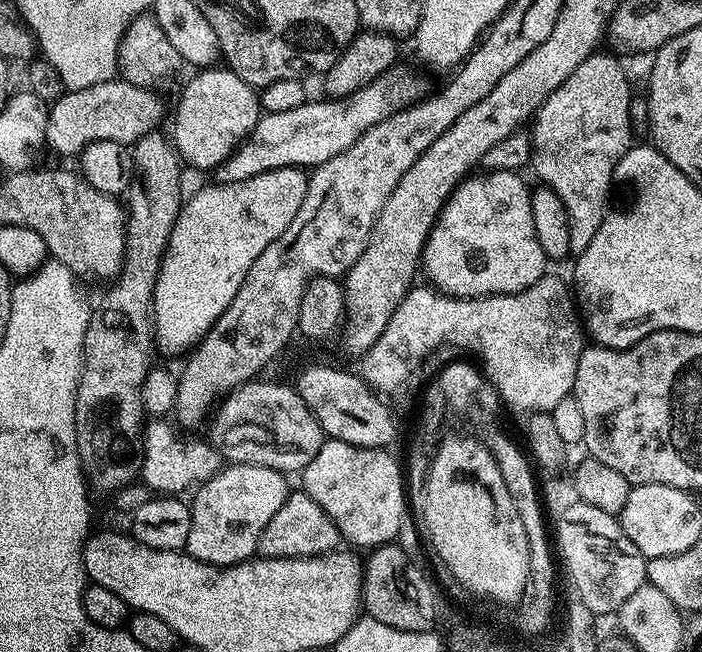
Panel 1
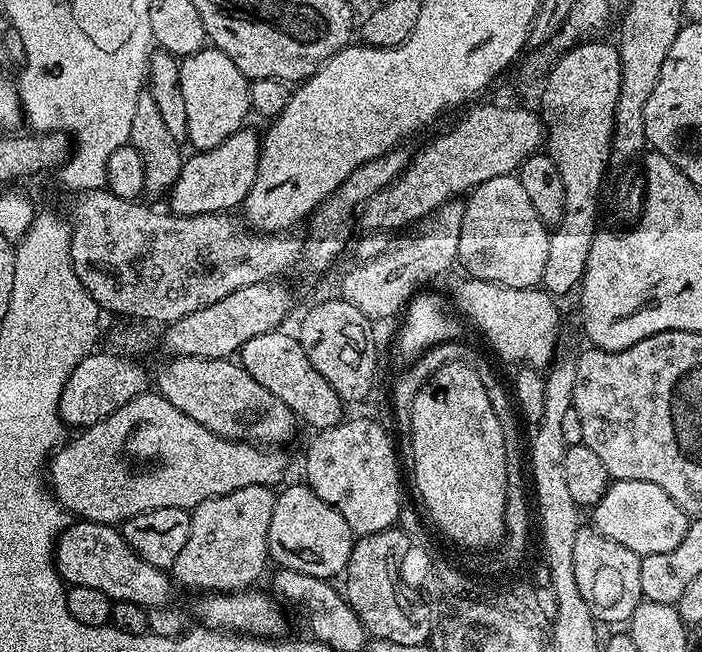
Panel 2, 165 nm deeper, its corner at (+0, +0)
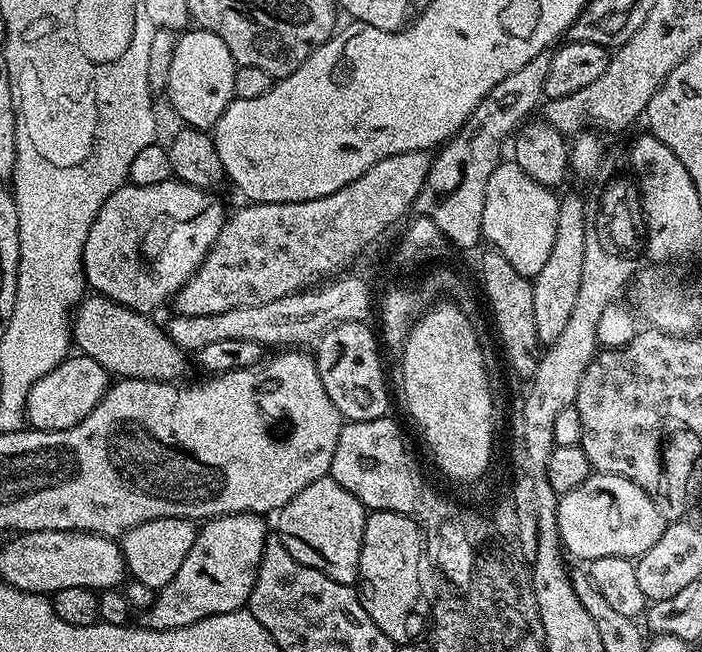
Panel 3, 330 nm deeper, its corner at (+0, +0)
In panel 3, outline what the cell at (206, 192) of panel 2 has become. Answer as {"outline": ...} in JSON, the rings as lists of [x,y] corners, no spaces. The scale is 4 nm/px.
{"outline":[[[175,178],[158,182],[158,186],[138,186],[126,182],[98,210],[98,218],[90,226],[84,243],[84,279],[93,293],[108,296],[135,312],[152,314],[155,308],[171,301],[187,284],[216,244],[226,219],[224,204],[215,191],[190,186]]]}

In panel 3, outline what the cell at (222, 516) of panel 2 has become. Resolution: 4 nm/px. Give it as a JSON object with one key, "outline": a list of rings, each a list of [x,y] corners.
{"outline":[[[235,512],[203,521],[194,538],[194,546],[190,546],[190,554],[186,554],[178,574],[157,591],[154,606],[143,613],[143,623],[154,630],[174,630],[202,622],[202,618],[214,614],[241,611],[254,590],[264,541],[270,536],[269,525],[267,528],[264,520],[263,515],[255,512]]]}

